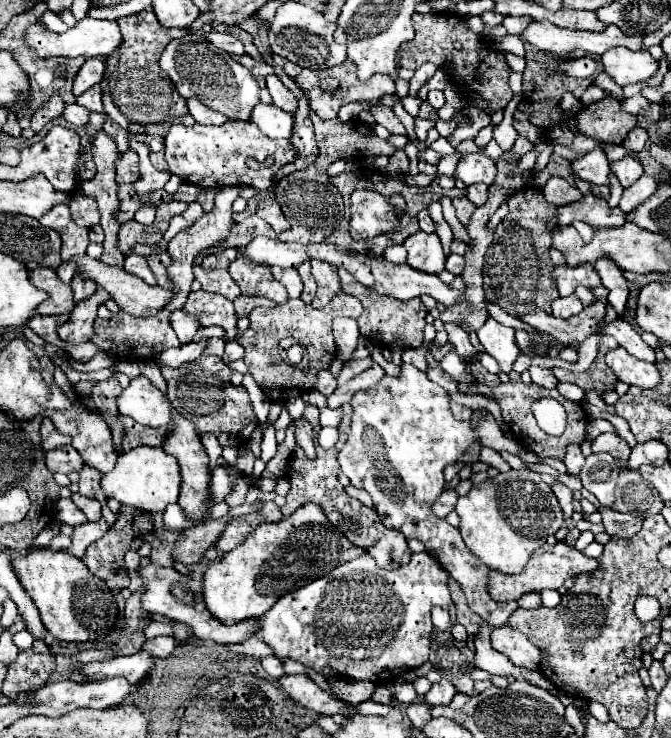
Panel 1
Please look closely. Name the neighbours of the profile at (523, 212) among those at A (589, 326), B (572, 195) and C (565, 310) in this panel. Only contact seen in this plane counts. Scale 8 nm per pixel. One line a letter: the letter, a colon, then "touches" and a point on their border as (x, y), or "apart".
A: touches (533, 310)
B: touches (546, 199)
C: touches (551, 303)

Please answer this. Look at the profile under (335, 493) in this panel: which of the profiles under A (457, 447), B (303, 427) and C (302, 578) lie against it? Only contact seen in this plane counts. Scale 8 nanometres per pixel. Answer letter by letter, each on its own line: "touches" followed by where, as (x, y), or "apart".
A: touches (380, 519)
B: touches (305, 454)
C: touches (329, 521)

